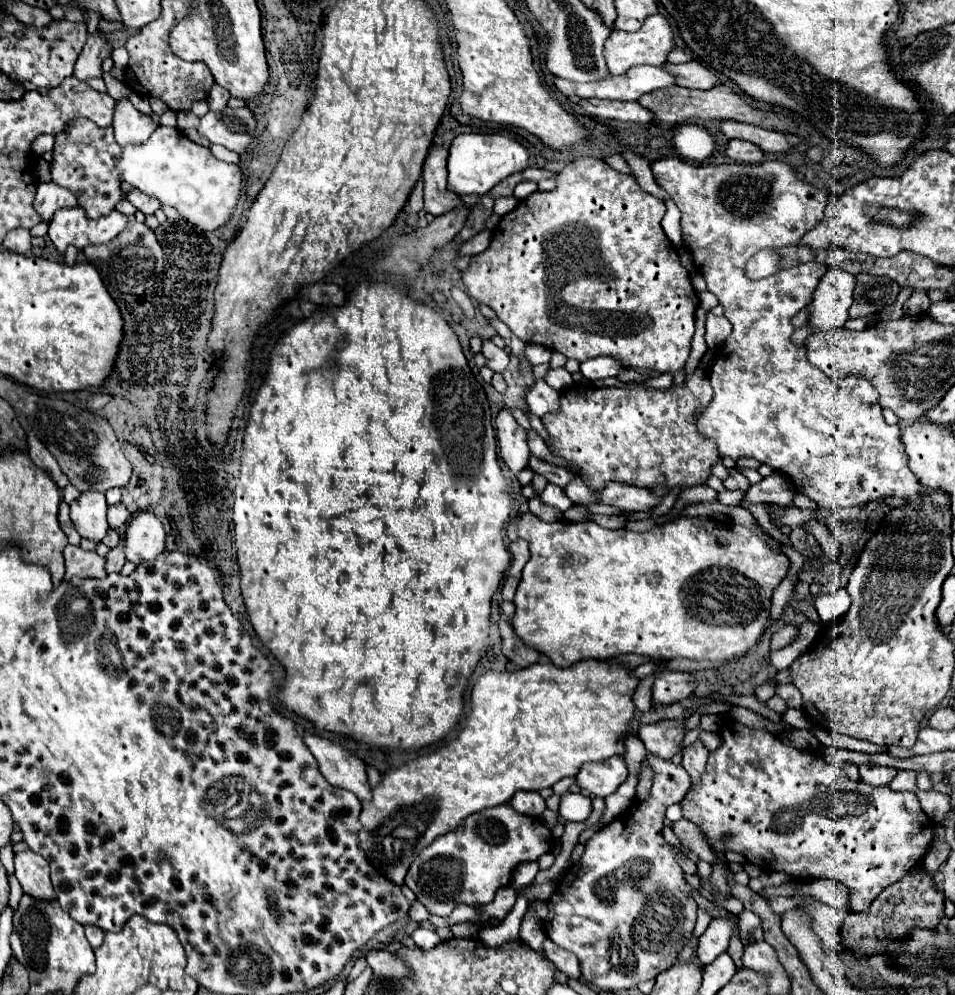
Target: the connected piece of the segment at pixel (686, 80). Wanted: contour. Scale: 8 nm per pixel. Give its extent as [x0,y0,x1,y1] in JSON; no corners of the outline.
[662,61,718,89]

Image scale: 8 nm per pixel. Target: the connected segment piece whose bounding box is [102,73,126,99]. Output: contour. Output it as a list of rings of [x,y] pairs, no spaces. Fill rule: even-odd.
[[[104,73],[102,77],[104,77],[104,83],[106,83],[108,93],[110,93],[114,99],[124,99],[124,97],[126,97],[126,93],[124,93],[124,85],[122,85],[120,81],[112,79],[108,73]]]

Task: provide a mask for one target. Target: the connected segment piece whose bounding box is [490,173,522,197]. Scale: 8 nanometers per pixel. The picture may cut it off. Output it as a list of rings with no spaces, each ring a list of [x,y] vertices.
[[[516,173],[516,175],[510,175],[510,179],[504,179],[504,183],[498,183],[490,193],[492,197],[508,197],[512,195],[514,187],[522,181],[522,173]]]

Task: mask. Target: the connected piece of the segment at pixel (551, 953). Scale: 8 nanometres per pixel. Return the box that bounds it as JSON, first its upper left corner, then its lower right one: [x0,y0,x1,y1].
[544,939,582,979]

